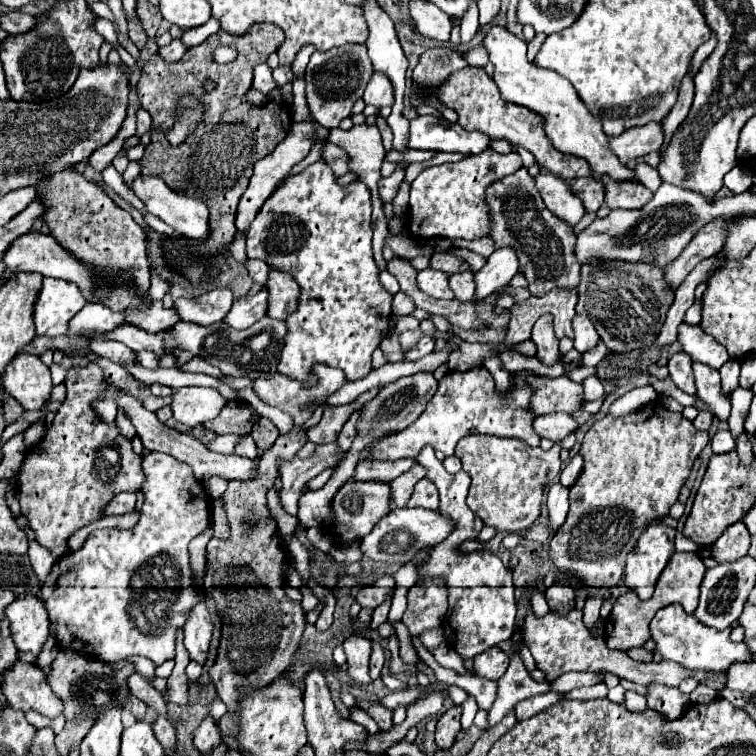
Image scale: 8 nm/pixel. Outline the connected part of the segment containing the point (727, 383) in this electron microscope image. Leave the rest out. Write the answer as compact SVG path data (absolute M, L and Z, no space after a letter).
M728 360L722 368L720 368L720 376L722 376L722 388L724 392L732 392L738 386L738 372L740 372L740 364L738 360Z

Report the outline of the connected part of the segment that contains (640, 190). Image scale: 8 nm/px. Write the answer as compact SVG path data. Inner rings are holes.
M600 176L600 180L606 186L606 206L608 208L634 210L634 208L642 208L652 198L652 192L636 180L616 182L606 176Z

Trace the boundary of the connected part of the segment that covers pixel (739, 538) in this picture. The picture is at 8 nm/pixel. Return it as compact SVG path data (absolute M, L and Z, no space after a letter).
M740 520L722 532L722 538L718 538L718 542L712 546L712 558L716 558L716 562L732 562L746 556L748 548L750 532Z

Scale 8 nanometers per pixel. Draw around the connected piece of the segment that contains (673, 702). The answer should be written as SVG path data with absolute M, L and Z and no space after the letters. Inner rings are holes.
M656 682L646 686L646 700L648 700L648 706L656 712L662 712L668 720L674 720L674 718L680 718L686 708L692 704L690 702L690 696L680 692L680 688L668 688L668 686L658 686Z

